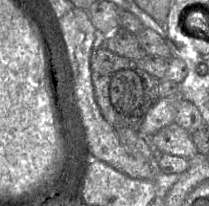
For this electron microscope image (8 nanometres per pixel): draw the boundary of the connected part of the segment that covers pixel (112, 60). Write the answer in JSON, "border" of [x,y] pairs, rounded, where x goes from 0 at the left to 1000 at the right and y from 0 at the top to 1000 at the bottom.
{"border":[[[488,189],[435,257],[431,325],[455,481],[502,583],[545,621],[656,631],[708,534],[766,481],[766,388],[675,335],[656,296],[517,243]]]}

